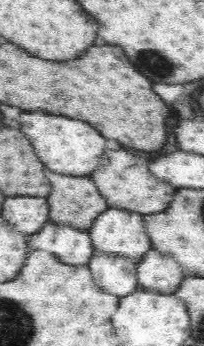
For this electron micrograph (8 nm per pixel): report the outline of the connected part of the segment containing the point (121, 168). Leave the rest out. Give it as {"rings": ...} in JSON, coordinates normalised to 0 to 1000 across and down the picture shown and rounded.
{"rings":[[[618,431],[520,436],[510,448],[520,448],[520,465],[461,500],[441,500],[441,512],[500,569],[520,575],[529,598],[588,601],[696,621],[765,618],[833,598],[868,543],[824,526],[779,520],[750,500],[735,500],[725,460],[667,454],[667,448],[627,442]]]}

